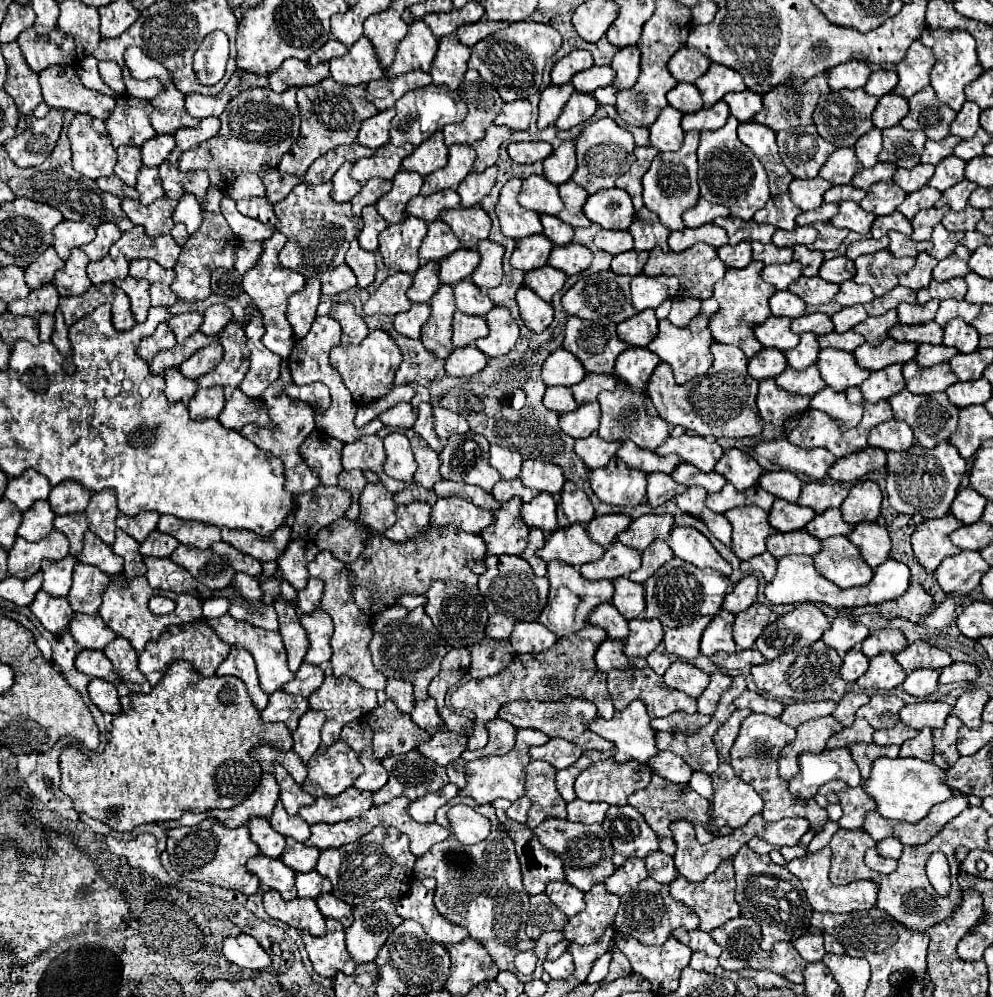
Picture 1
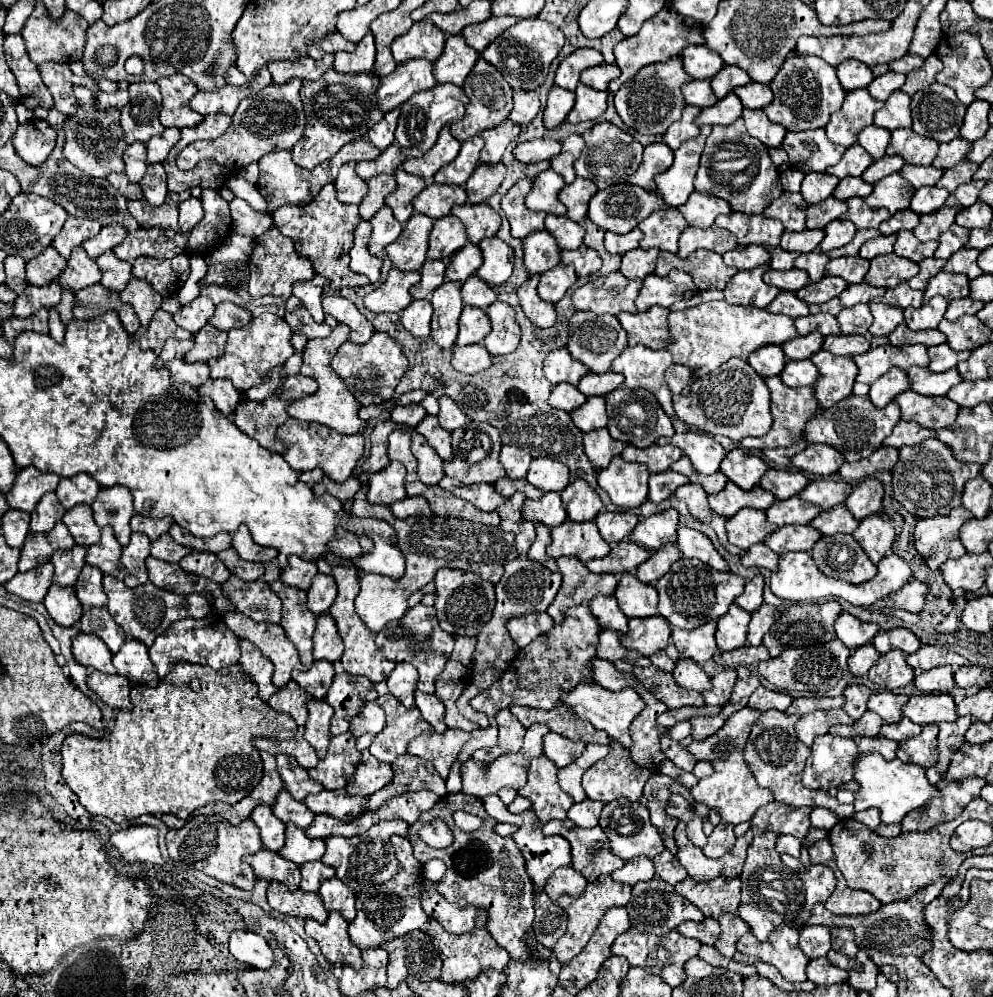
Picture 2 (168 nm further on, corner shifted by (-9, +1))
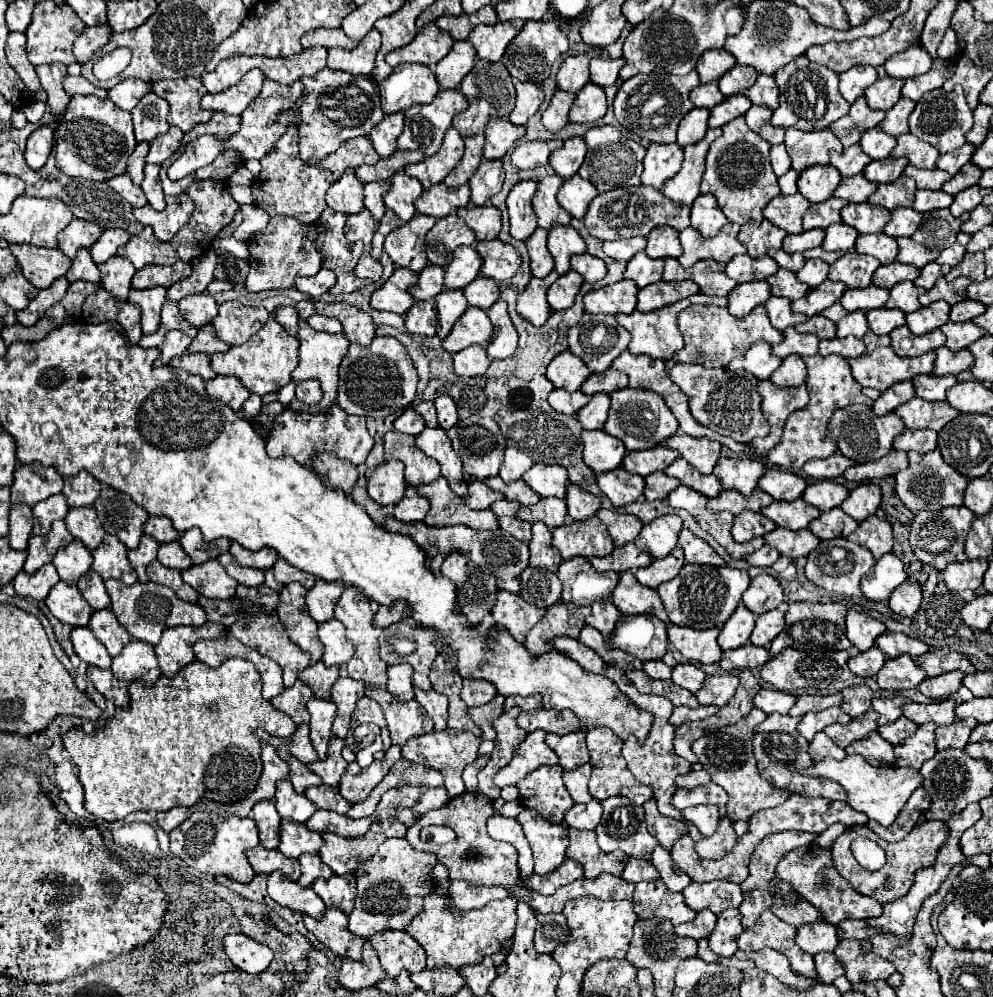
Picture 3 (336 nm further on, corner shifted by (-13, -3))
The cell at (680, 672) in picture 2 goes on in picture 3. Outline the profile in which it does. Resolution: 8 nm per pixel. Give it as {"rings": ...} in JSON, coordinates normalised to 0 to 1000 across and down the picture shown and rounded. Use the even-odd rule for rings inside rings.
{"rings":[[[697,665],[681,667],[679,673],[677,673],[679,687],[689,689],[689,691],[693,691],[697,695],[701,695],[709,687],[709,681],[711,681],[711,675],[707,671],[703,671],[701,667],[697,667]]]}

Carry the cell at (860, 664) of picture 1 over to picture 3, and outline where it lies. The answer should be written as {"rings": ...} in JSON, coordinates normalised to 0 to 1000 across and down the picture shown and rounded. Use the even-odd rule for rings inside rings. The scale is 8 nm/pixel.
{"rings":[[[880,647],[870,655],[860,655],[854,661],[854,671],[864,679],[880,679],[890,667],[890,655]]]}

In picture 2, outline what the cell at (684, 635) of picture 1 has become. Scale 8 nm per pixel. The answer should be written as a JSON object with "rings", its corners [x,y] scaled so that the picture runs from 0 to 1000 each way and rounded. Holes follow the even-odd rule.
{"rings":[[[713,623],[711,627],[701,629],[697,633],[677,631],[677,643],[691,661],[709,665],[717,661],[719,655],[723,653],[721,643],[719,643],[719,633],[721,633],[721,623]]]}

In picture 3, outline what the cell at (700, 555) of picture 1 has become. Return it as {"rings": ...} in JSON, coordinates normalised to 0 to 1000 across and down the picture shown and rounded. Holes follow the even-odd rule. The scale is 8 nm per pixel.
{"rings":[[[687,531],[683,547],[687,547],[689,561],[691,565],[707,565],[707,567],[719,567],[719,569],[729,569],[729,561],[705,539],[701,539],[697,533]]]}

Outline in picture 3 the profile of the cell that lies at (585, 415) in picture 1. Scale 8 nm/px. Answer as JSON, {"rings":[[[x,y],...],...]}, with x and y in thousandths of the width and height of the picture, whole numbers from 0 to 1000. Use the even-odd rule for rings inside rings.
{"rings":[[[600,394],[596,396],[594,404],[586,408],[580,418],[586,424],[586,430],[606,430],[610,420],[612,420],[612,410],[614,410],[614,398],[610,394]]]}

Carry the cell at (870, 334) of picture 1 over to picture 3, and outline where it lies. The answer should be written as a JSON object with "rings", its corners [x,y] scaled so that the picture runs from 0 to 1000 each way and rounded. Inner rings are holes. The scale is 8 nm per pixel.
{"rings":[[[878,310],[872,314],[874,320],[874,328],[882,334],[882,336],[894,336],[898,334],[898,330],[910,326],[910,314],[904,310]]]}

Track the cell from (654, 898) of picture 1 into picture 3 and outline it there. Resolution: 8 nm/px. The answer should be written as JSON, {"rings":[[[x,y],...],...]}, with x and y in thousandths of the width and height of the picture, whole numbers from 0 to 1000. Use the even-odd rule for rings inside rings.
{"rings":[[[665,882],[647,884],[638,894],[638,916],[645,922],[675,922],[677,928],[699,924],[701,916],[689,906],[687,896],[675,896]]]}

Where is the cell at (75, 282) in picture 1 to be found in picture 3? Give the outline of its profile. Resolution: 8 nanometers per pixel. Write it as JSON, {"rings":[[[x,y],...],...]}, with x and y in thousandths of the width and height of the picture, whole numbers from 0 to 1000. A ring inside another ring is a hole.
{"rings":[[[81,250],[77,260],[73,262],[73,268],[68,270],[66,274],[66,280],[73,284],[73,282],[79,282],[79,280],[85,280],[85,282],[93,282],[93,284],[101,284],[101,270],[99,266],[93,262],[89,250]]]}

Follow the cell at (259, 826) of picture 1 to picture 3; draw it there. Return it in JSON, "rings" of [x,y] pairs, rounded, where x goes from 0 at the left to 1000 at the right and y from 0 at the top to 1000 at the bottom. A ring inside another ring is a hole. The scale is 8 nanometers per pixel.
{"rings":[[[274,803],[258,805],[252,819],[256,819],[262,831],[262,848],[268,852],[278,852],[282,844],[282,817]]]}

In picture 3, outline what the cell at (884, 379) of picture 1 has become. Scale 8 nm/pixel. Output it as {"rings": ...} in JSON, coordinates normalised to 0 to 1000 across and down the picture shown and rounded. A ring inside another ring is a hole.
{"rings":[[[916,382],[900,384],[898,388],[894,388],[894,390],[880,402],[878,412],[880,412],[882,416],[898,414],[904,406],[912,404],[912,402],[918,400],[918,398],[920,398],[920,390],[918,390],[918,384],[916,384]]]}

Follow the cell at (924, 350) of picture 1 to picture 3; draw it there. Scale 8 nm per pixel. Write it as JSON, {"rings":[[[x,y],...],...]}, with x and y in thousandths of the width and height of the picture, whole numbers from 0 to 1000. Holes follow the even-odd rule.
{"rings":[[[945,348],[943,352],[943,364],[941,364],[941,376],[953,376],[953,374],[959,374],[959,376],[965,376],[969,372],[973,372],[977,366],[981,364],[981,358],[975,350],[971,352],[957,352],[953,348]]]}

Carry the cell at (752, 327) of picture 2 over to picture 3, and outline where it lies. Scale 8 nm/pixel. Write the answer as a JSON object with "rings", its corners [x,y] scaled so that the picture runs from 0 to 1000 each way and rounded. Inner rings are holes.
{"rings":[[[695,306],[683,316],[683,330],[689,336],[689,350],[685,350],[677,362],[679,364],[703,364],[711,370],[725,370],[735,366],[739,360],[747,358],[755,346],[763,342],[771,342],[775,346],[788,344],[790,334],[775,326],[771,318],[771,310],[759,308],[757,314],[751,318],[739,318],[733,314],[731,308],[709,308],[709,306]]]}

